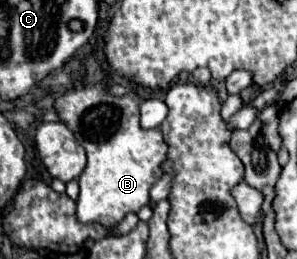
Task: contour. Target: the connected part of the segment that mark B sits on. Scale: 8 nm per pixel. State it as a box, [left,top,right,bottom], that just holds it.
[55,82,167,228]

